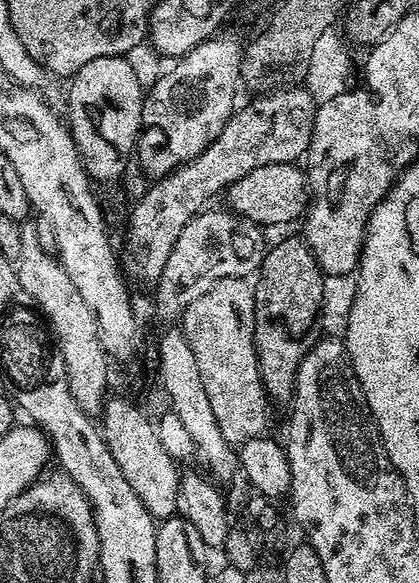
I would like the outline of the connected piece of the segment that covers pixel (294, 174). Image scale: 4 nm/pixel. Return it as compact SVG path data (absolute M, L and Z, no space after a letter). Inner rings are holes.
M297 163L269 164L256 166L256 170L248 170L244 178L232 182L225 189L224 197L229 211L236 212L253 224L290 224L301 221L305 217L308 207L308 189L306 187L306 173Z

